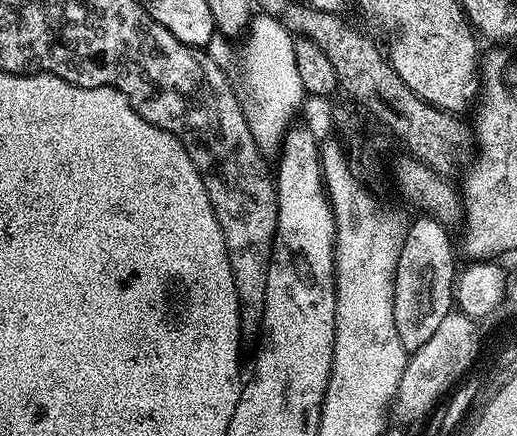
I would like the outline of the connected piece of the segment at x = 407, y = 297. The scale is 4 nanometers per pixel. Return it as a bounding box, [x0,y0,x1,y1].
[392,215,456,354]

